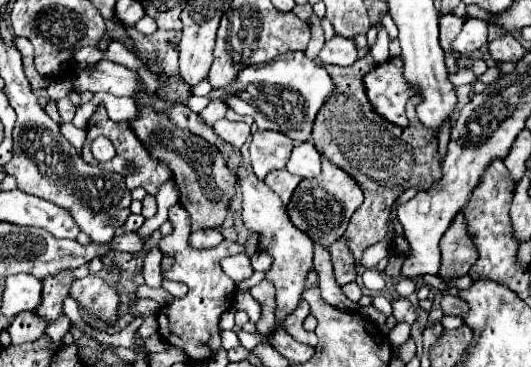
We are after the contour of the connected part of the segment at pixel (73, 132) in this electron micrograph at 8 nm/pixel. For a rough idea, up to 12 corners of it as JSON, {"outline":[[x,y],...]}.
{"outline":[[73,123],[61,125],[61,133],[67,135],[77,149],[85,143],[85,129]]}

